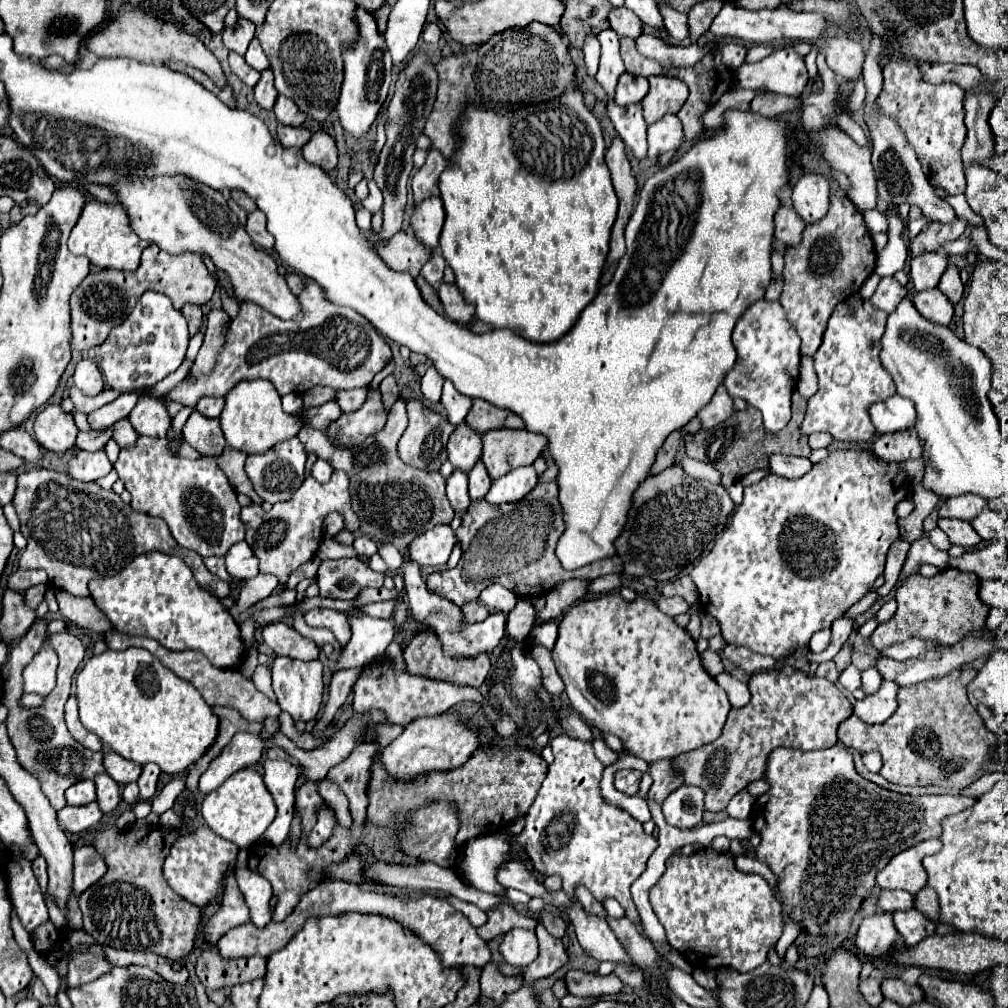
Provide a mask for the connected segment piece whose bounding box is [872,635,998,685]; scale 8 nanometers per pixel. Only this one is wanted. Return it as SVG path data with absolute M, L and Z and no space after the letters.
M966 635L958 645L942 647L942 649L932 649L932 651L922 653L920 657L914 657L914 659L894 661L894 659L888 659L888 657L878 657L872 667L878 669L882 679L888 679L888 681L894 681L894 683L900 683L900 685L910 685L910 683L918 683L918 681L924 681L924 679L930 679L930 677L946 675L946 673L950 673L954 669L960 669L964 663L974 661L978 657L988 657L996 647L998 647L996 639L994 641L986 641L986 639L976 639L972 635Z

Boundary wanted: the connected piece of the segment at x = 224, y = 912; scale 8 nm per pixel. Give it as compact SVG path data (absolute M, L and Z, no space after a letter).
M232 869L224 881L224 895L222 895L220 909L204 925L204 941L208 945L216 945L216 941L224 933L228 933L232 927L238 927L246 921L250 921L250 913L242 899L242 893L238 889L236 875Z

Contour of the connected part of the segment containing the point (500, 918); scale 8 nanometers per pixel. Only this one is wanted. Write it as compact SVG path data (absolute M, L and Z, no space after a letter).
M506 903L500 909L496 909L494 913L492 911L488 913L488 923L478 929L478 935L484 941L492 941L496 937L502 937L502 933L512 931L514 927L534 929L536 927L536 921L532 917L524 915L524 913L518 913L516 909L512 909L512 905Z

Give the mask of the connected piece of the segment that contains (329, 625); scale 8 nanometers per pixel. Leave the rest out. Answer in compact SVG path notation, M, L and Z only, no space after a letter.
M312 609L304 615L304 619L312 627L330 629L342 647L350 641L350 625L344 613L338 613L332 609Z

